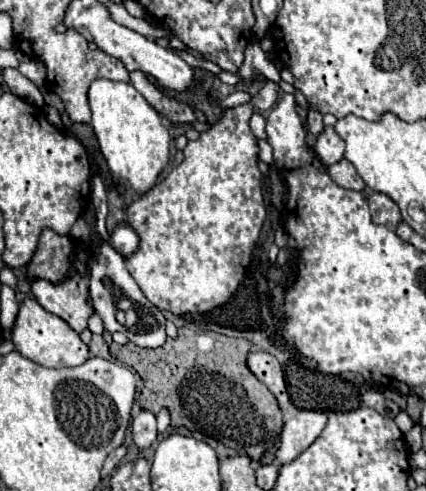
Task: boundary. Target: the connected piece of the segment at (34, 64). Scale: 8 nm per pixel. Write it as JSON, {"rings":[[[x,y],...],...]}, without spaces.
{"rings":[[[32,58],[29,62],[21,62],[17,71],[27,77],[31,83],[35,83],[37,87],[41,87],[45,83],[45,65],[37,58]]]}

